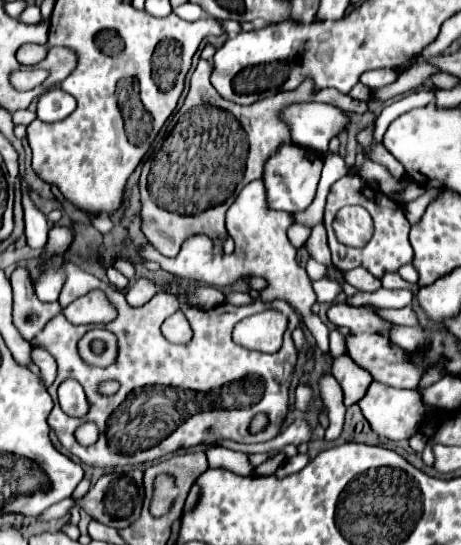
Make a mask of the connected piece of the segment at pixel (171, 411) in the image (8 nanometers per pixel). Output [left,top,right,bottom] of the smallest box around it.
[31,260,301,468]

